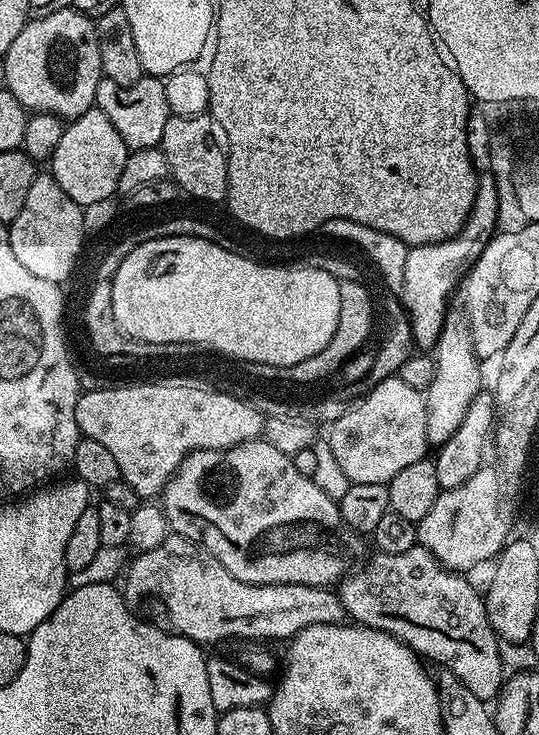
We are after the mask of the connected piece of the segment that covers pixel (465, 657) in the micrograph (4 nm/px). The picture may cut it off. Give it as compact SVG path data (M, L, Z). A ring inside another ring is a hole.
M419 546L405 550L402 554L377 551L375 555L372 561L369 559L361 563L340 581L338 595L345 613L357 624L365 624L368 628L377 628L398 637L425 661L433 660L434 663L441 664L439 667L455 674L462 686L474 694L474 698L485 702L495 701L506 679L504 660L500 657L502 644L490 626L484 596L476 593L475 586L468 581L469 577L442 566L434 554L430 554L430 550Z

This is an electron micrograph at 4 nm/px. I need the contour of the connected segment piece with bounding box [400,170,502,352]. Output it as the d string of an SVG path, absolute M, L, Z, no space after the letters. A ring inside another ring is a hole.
M483 171L477 177L474 206L459 234L440 243L417 244L409 247L406 256L400 301L411 321L413 345L422 352L435 349L442 326L450 310L448 302L452 292L461 285L469 269L482 254L497 227L500 187L493 171Z

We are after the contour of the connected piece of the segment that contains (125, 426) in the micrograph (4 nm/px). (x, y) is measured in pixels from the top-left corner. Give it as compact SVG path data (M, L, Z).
M153 382L140 384L120 384L117 388L107 386L102 389L81 391L76 399L76 421L84 436L102 442L110 454L118 461L120 479L134 490L138 498L159 497L172 480L172 475L180 469L180 464L191 452L198 450L222 450L233 448L247 440L255 440L263 433L265 413L260 413L252 404L247 404L239 395L231 391L220 391L211 386L197 386L192 382L180 385L156 385Z

